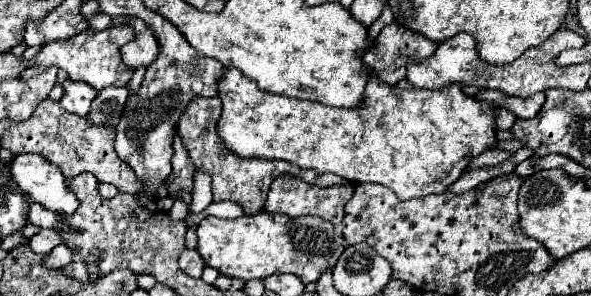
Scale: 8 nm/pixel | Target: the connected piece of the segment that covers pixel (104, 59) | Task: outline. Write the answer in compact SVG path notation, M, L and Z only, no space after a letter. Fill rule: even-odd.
M113 26L113 28L103 30L103 32L87 30L81 36L73 36L71 40L47 44L35 56L37 66L29 68L27 72L23 72L23 80L35 76L39 66L47 66L47 68L49 66L57 66L57 68L65 70L73 82L87 82L95 90L103 90L107 86L127 86L127 82L129 82L131 76L129 76L129 68L121 60L121 48L129 40L133 40L133 38L135 38L135 32L133 32L131 26L119 26L119 28Z

